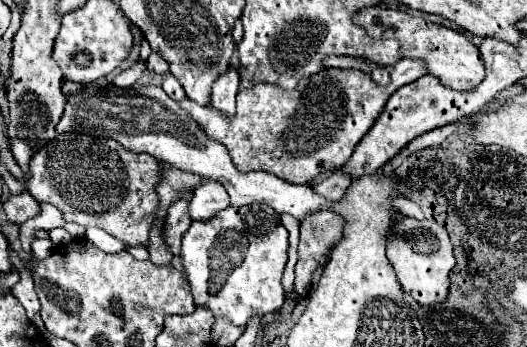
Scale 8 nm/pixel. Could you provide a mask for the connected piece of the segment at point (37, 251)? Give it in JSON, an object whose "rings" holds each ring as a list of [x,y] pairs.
{"rings":[[[38,237],[32,239],[32,257],[34,259],[40,261],[40,259],[50,257],[52,255],[52,249],[54,249],[54,245],[52,245],[50,239],[38,239]]]}

